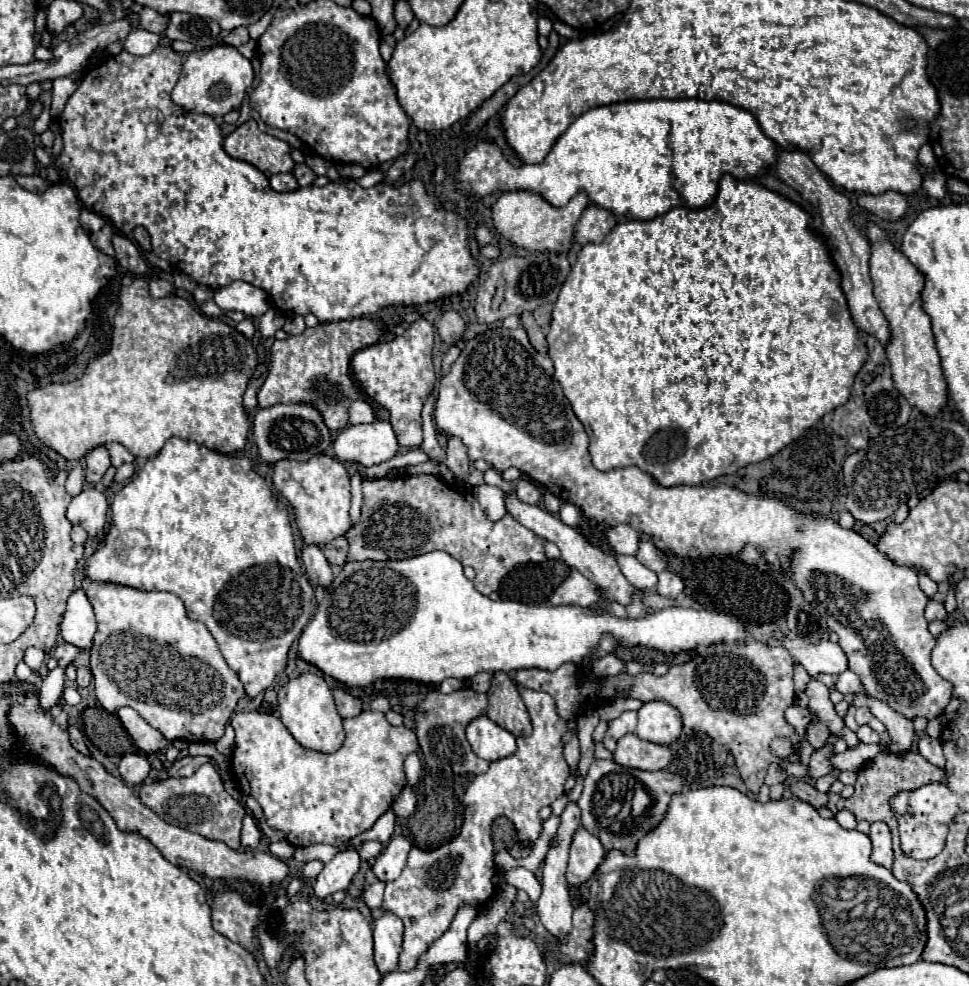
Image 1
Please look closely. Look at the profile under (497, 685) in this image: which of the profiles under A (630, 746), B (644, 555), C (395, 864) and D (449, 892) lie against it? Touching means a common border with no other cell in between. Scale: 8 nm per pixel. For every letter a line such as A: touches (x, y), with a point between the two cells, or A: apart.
A: apart
B: apart
C: apart
D: touches (527, 712)

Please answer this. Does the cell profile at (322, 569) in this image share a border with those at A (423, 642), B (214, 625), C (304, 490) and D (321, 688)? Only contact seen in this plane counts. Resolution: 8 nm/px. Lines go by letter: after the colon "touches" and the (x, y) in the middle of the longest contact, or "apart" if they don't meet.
A: touches (331, 581)
B: touches (305, 572)
C: touches (313, 543)
D: apart

